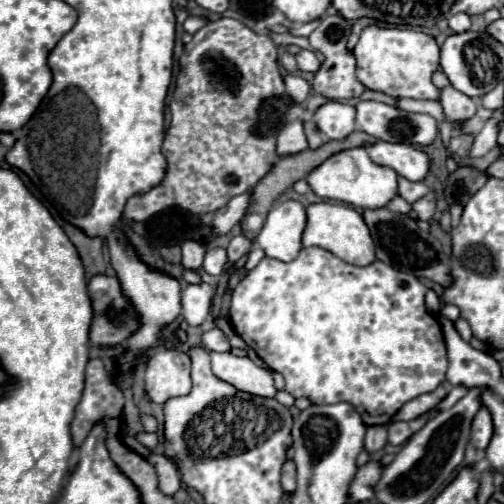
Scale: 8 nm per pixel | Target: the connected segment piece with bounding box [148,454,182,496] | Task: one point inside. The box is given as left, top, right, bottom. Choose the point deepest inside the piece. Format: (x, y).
(168, 476)

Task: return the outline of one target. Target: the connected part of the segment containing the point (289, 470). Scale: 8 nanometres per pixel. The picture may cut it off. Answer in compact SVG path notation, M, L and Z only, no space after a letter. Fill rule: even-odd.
M288 460L282 468L282 488L288 494L292 494L292 490L296 490L296 466L292 460Z

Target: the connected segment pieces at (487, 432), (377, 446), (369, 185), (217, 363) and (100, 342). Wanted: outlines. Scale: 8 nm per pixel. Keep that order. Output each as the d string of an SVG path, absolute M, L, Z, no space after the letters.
M482 406L472 422L472 444L476 448L486 448L490 444L490 438L494 434L494 424L492 424L492 416L488 412L486 406Z
M370 426L366 432L366 442L364 442L364 450L368 454L376 454L386 446L386 438L388 438L388 430L386 426Z
M350 148L322 162L308 174L306 182L320 198L352 204L354 208L382 208L396 196L396 178L398 174L392 168L372 162L366 148Z
M210 352L212 372L220 380L236 386L242 392L274 398L276 386L272 374L252 362L248 356L234 356L232 352Z
M96 274L88 284L94 308L90 342L94 346L116 346L138 328L138 318L128 300L122 296L116 276Z

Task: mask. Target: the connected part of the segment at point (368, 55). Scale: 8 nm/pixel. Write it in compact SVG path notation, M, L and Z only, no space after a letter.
M368 26L362 30L360 40L354 48L356 56L356 78L370 90L380 90L396 98L428 98L438 100L438 88L430 76L440 68L440 50L436 40L424 32L378 28Z

